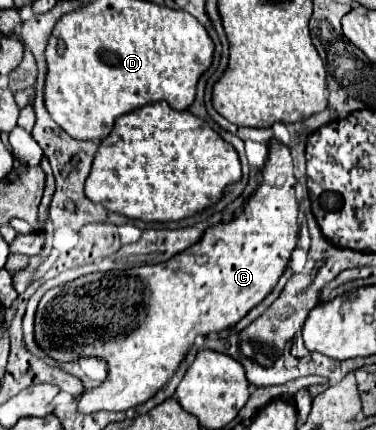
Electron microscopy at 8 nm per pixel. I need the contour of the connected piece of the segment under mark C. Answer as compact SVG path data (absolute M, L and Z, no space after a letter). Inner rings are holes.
M272 140L270 158L266 160L262 174L264 182L248 198L244 216L236 216L228 224L216 224L208 228L200 242L176 254L168 262L86 274L48 290L42 296L34 316L34 336L40 350L44 350L56 362L72 362L84 356L96 356L108 362L108 378L102 386L80 398L80 412L122 412L146 402L170 382L198 334L206 336L210 332L234 328L274 290L298 240L298 202L294 194L296 176L290 148Z

